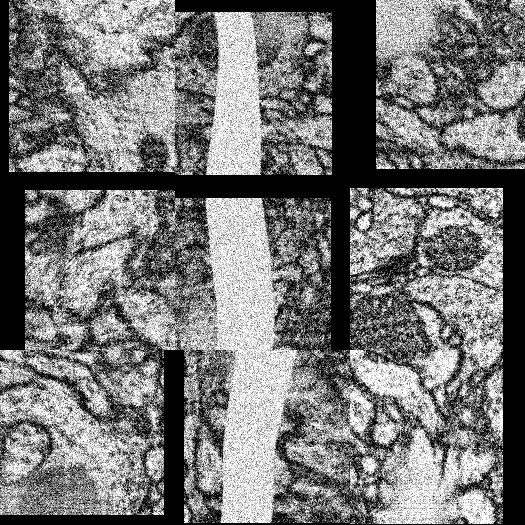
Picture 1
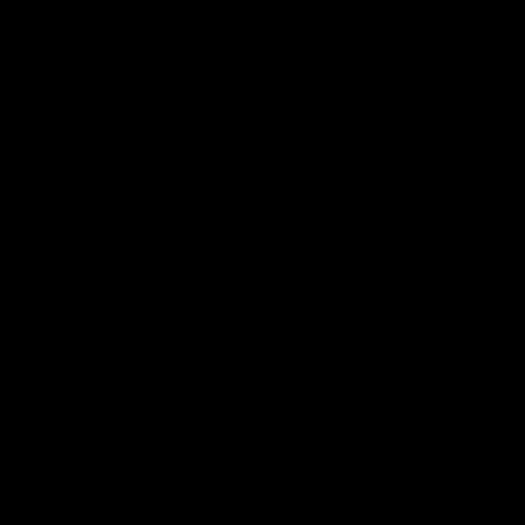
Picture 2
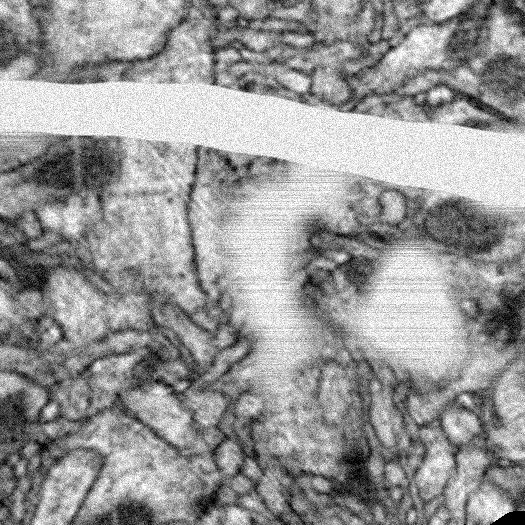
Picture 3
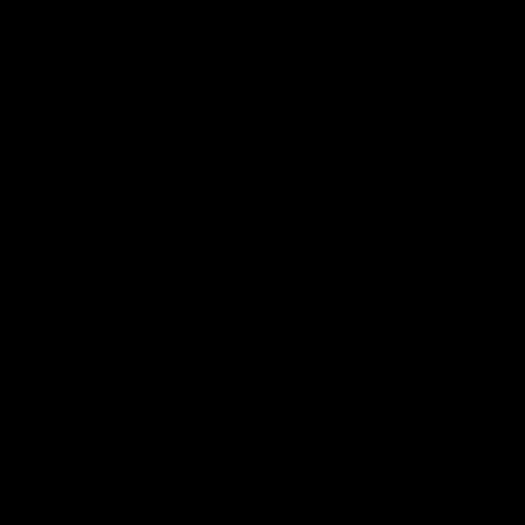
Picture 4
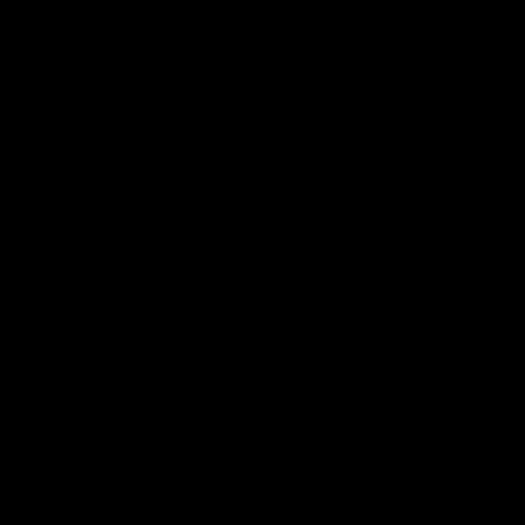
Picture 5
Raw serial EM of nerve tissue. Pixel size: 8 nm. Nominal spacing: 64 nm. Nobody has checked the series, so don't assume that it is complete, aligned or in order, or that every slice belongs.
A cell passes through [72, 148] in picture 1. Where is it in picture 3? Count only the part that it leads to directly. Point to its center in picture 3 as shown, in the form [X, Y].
[72, 220]

